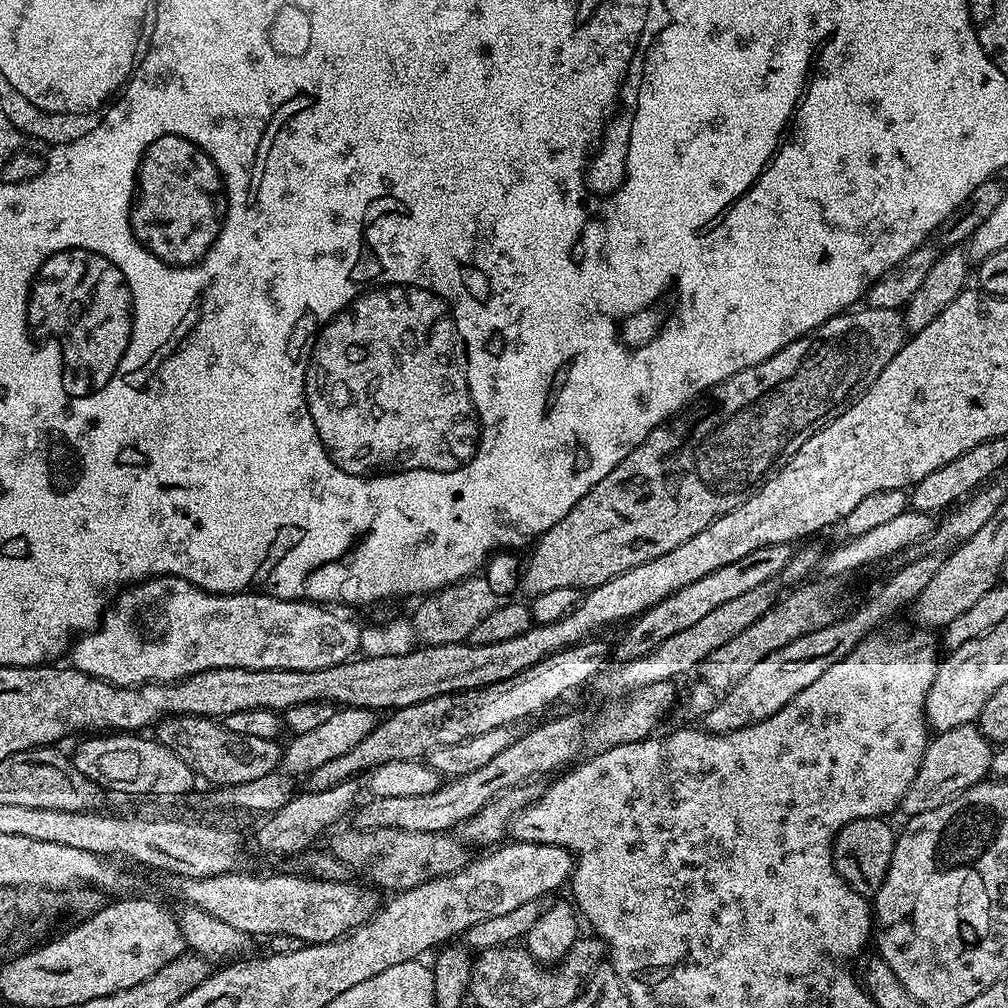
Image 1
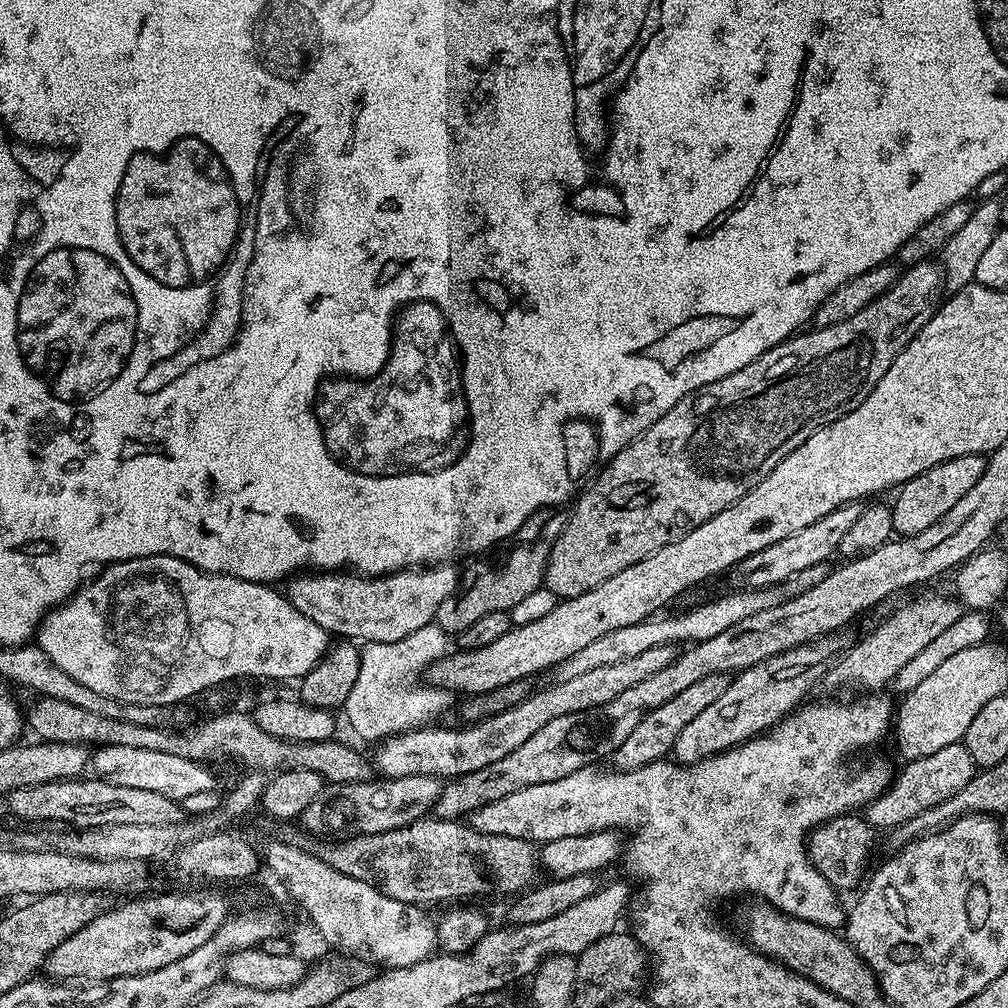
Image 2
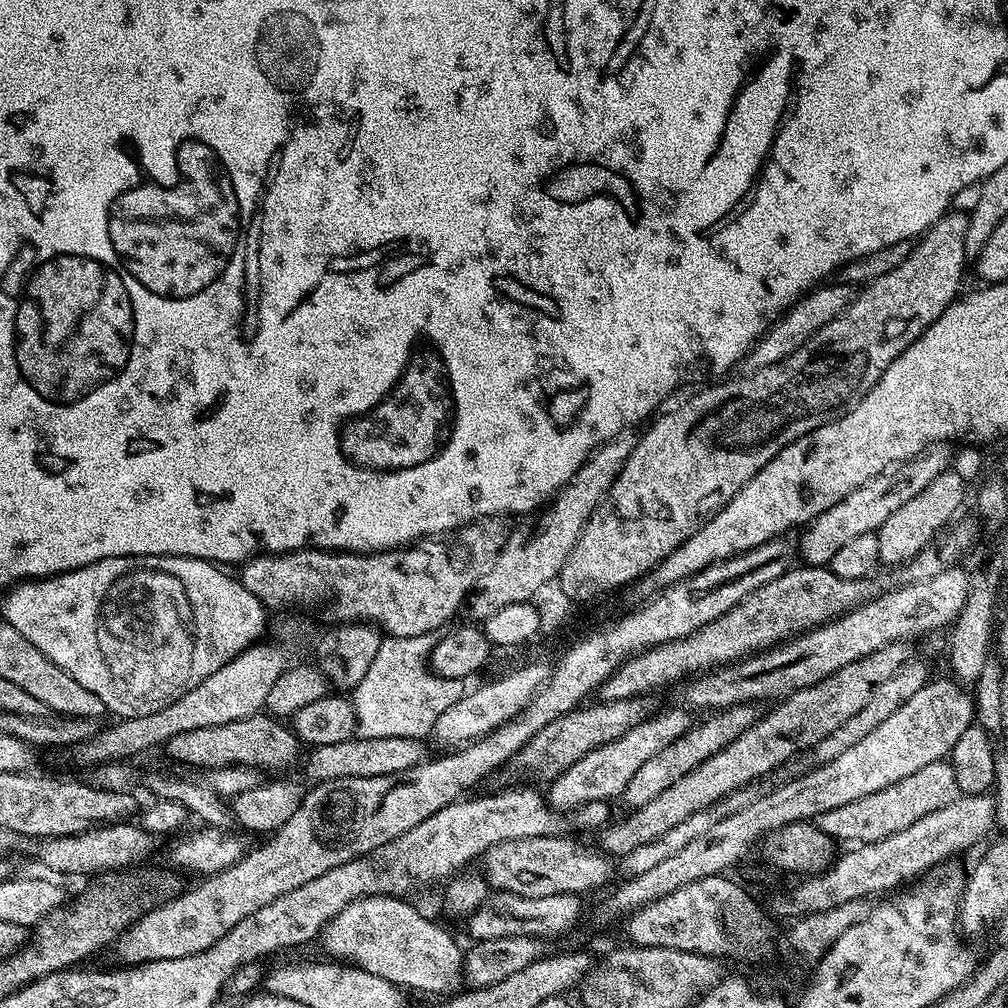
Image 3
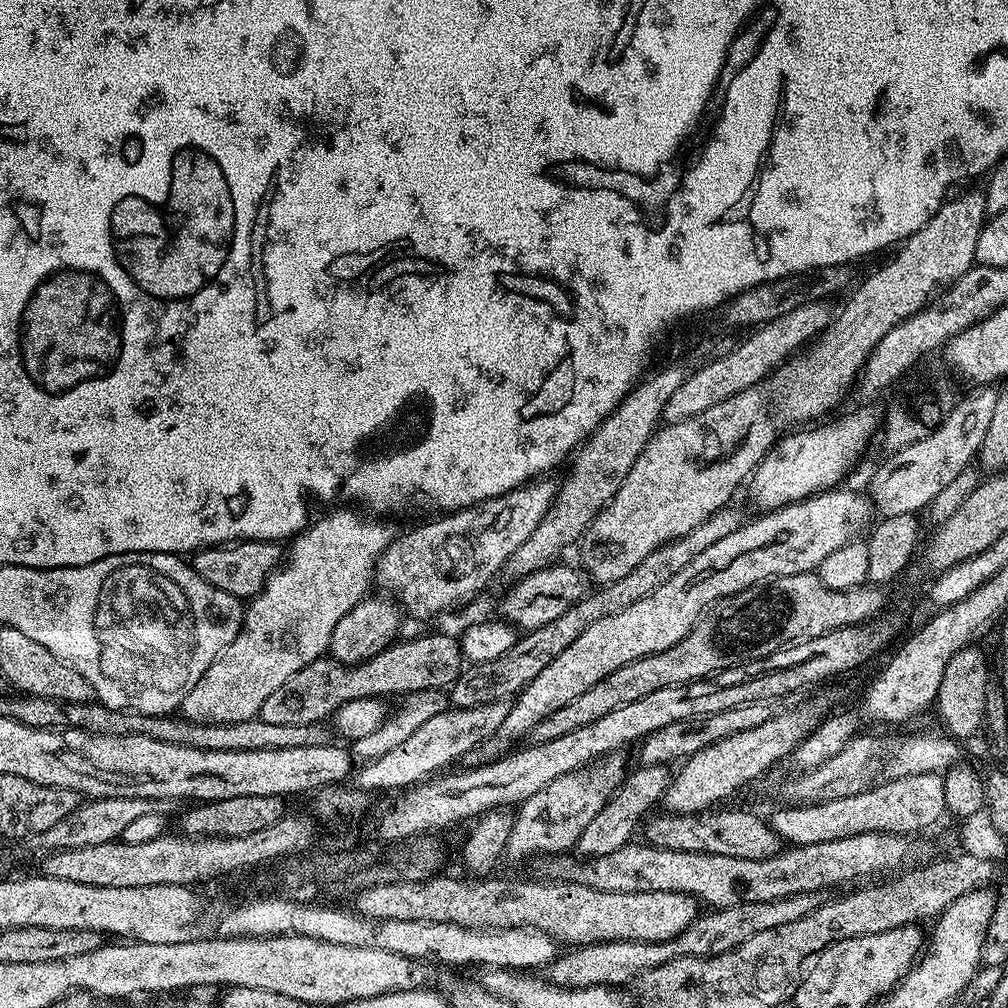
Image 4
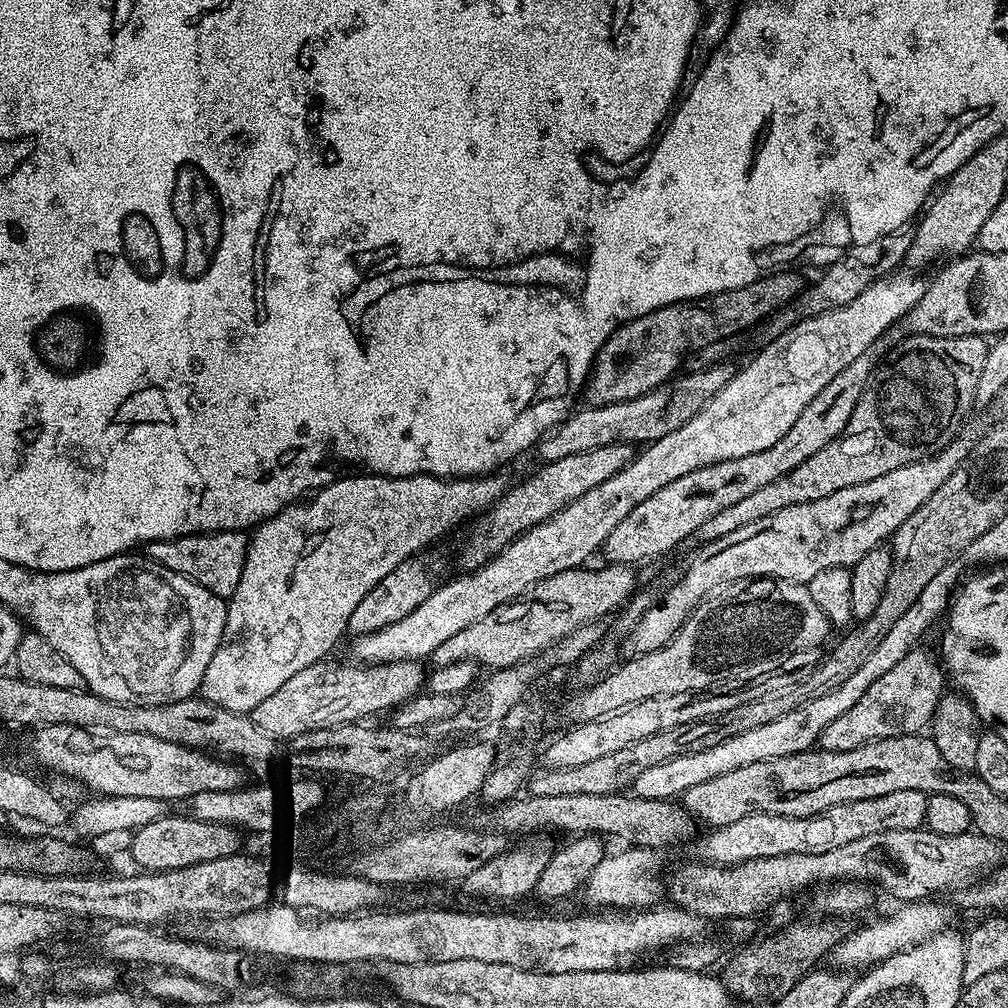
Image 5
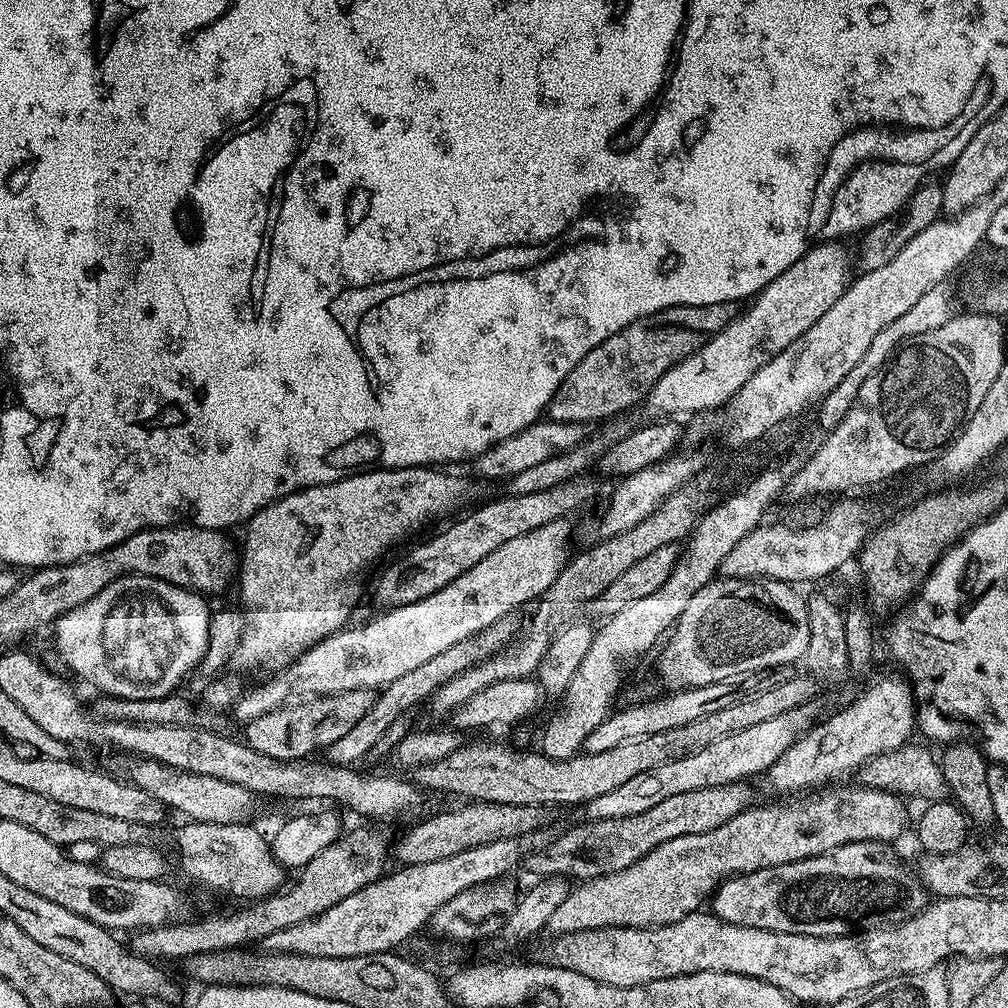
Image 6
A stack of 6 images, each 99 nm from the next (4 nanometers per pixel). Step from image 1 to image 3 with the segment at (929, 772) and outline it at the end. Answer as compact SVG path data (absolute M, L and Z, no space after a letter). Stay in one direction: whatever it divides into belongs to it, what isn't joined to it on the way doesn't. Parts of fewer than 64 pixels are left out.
M947 759L938 762L930 762L923 770L917 770L914 774L909 774L906 778L901 778L899 782L894 782L894 786L886 786L886 790L877 790L875 794L866 794L866 798L857 798L854 802L846 802L846 806L837 806L835 810L826 810L826 814L818 817L820 829L833 840L843 842L849 840L849 845L869 844L878 842L882 838L890 838L890 834L898 834L898 830L906 830L910 822L918 822L918 818L926 818L934 810L942 810L957 796L961 795L960 787L954 774L954 766Z

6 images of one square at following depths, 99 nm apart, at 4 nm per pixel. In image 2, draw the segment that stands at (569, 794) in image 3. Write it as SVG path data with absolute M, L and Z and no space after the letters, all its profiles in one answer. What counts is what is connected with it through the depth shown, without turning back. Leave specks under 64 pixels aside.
M710 674L710 678L701 678L699 682L694 682L694 686L670 698L670 702L662 702L658 710L650 710L650 714L646 714L646 718L642 718L642 722L638 722L635 730L627 736L626 742L618 746L614 754L615 767L620 770L634 770L652 764L655 760L665 759L671 753L678 734L682 734L682 730L697 714L702 714L706 706L711 706L723 694L728 682L729 677L725 674Z

